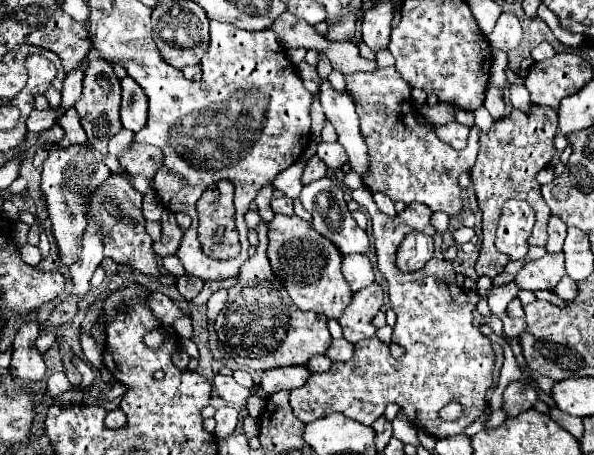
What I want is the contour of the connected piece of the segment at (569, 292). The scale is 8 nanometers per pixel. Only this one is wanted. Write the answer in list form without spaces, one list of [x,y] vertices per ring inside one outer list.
[[[564,276],[560,282],[558,282],[558,286],[554,288],[554,294],[558,296],[558,298],[562,298],[562,300],[566,300],[566,302],[572,302],[576,296],[578,296],[578,284],[570,278],[570,276]]]

